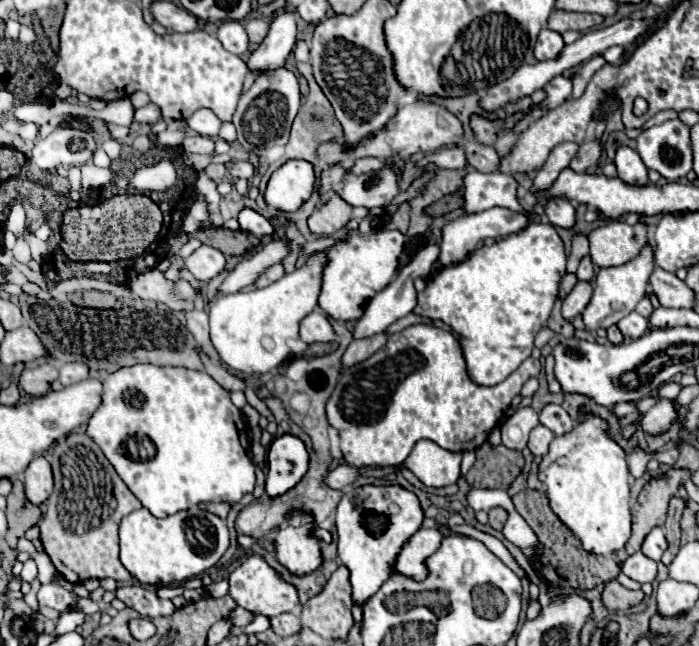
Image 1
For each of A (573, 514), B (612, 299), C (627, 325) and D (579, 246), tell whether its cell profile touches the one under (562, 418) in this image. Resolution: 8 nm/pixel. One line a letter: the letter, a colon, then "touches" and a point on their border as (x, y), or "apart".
A: touches (566, 432)
B: apart
C: apart
D: apart

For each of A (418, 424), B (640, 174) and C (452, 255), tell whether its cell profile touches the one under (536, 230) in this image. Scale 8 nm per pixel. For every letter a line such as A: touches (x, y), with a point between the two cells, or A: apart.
A: touches (467, 367)
B: apart
C: touches (511, 234)

